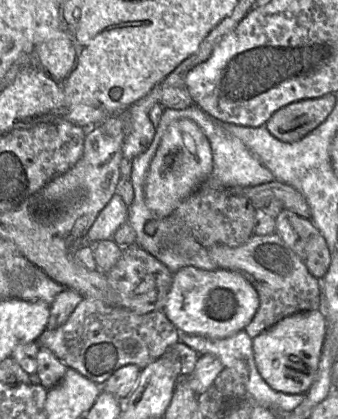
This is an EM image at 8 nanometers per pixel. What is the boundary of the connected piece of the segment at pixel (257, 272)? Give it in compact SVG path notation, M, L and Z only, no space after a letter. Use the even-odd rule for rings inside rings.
M274 232L270 235L253 235L247 242L237 247L218 244L204 247L199 244L199 252L179 252L183 256L205 255L218 268L241 273L256 289L259 307L251 322L244 328L254 338L282 318L297 312L317 310L321 301L320 280L308 271L301 259Z

